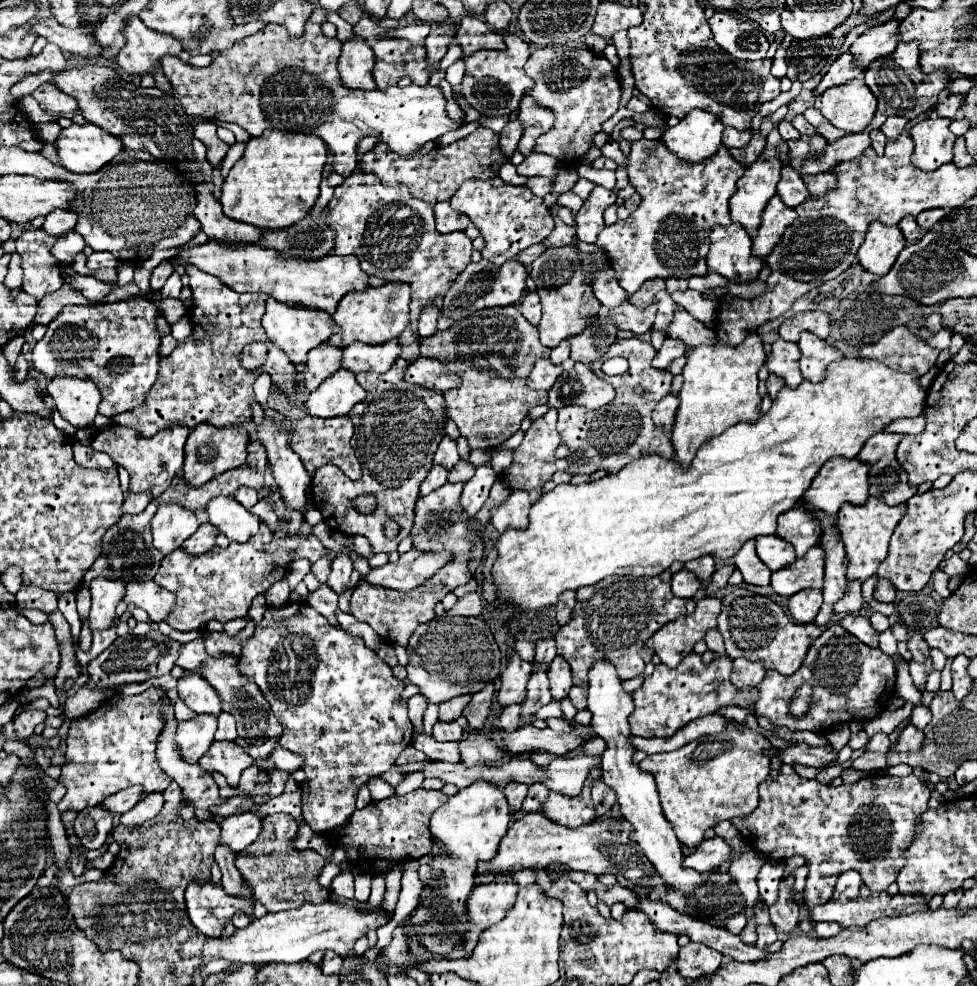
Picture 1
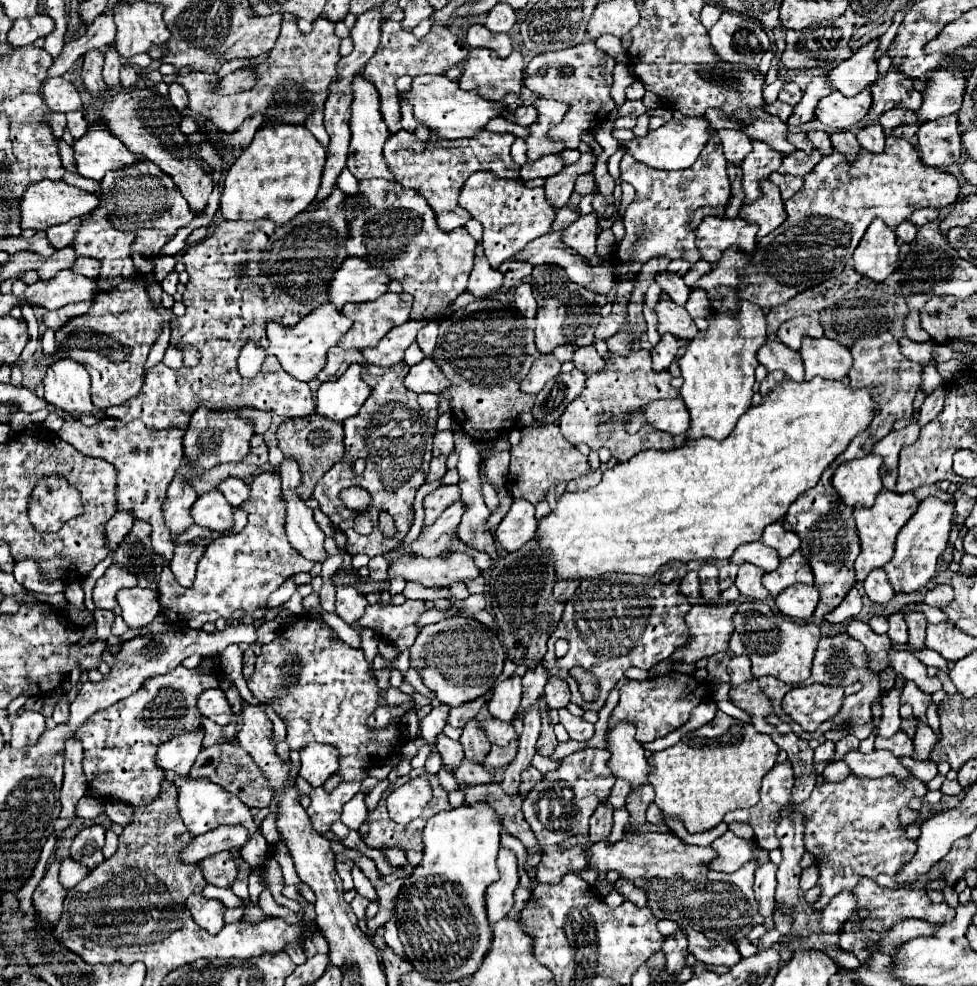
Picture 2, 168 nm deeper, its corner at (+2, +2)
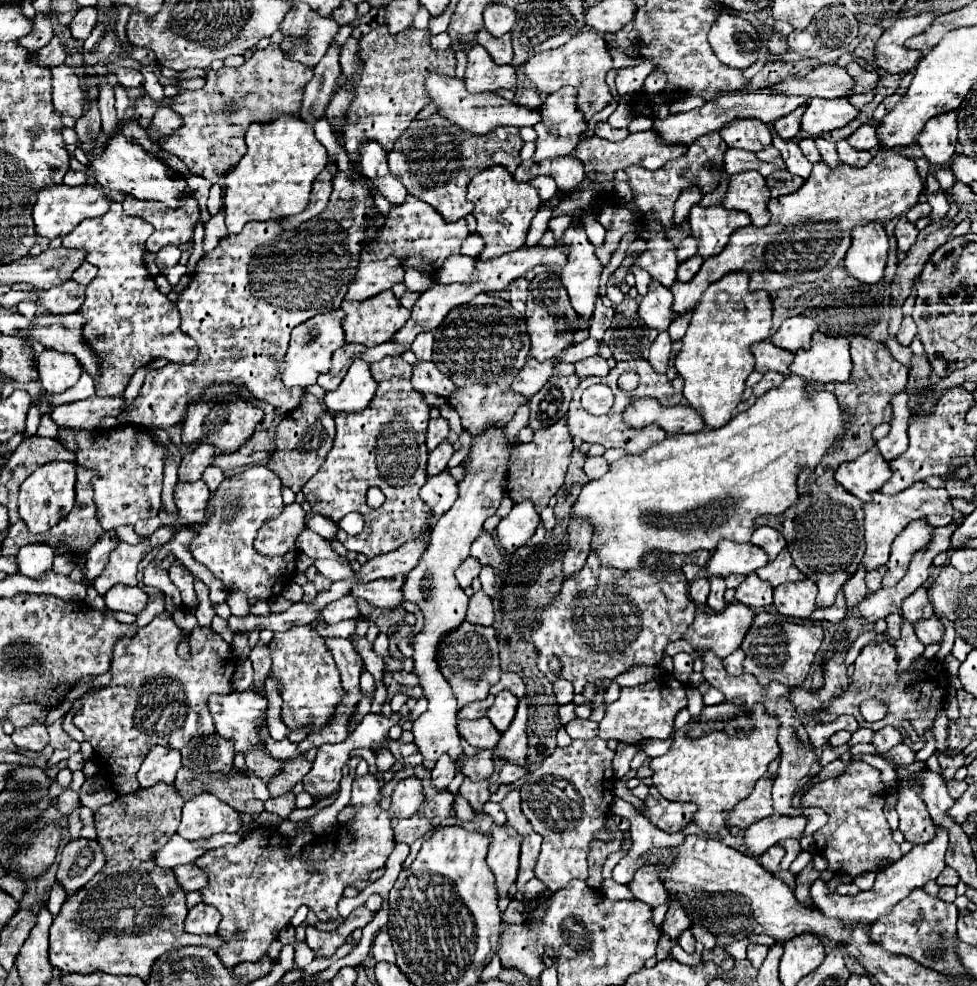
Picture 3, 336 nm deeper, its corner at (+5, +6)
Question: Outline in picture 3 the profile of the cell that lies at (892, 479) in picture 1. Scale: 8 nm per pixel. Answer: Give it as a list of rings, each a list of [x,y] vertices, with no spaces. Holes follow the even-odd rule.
[[[900,392],[896,394],[892,400],[892,422],[890,422],[890,432],[886,438],[878,440],[876,446],[880,448],[882,456],[890,462],[894,460],[894,456],[898,456],[900,452],[906,450],[908,446],[908,420],[910,420],[910,410],[908,410],[908,394],[906,392]]]

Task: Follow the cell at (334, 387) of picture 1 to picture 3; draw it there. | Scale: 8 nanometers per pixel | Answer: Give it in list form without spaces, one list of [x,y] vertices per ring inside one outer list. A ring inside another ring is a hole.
[[[362,360],[352,362],[342,384],[324,396],[326,408],[334,412],[358,412],[364,410],[376,394],[376,380],[370,374],[370,366]]]

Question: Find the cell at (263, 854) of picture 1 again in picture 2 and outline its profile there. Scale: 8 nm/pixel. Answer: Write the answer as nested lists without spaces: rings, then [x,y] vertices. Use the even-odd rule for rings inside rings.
[[[221,852],[221,854],[209,856],[201,862],[201,866],[203,866],[203,876],[209,884],[231,888],[233,882],[237,880],[239,860],[235,860],[231,852]]]

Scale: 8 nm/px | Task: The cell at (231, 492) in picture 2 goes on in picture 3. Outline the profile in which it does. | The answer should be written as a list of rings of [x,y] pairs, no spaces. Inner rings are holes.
[[[208,466],[202,474],[202,480],[206,482],[206,486],[214,492],[218,488],[218,484],[224,480],[224,472],[218,466]]]

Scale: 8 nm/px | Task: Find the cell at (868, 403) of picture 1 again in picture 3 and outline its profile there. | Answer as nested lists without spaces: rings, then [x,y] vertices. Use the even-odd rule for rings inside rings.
[[[788,376],[782,388],[766,392],[748,410],[736,414],[726,426],[668,436],[664,442],[650,446],[638,456],[624,456],[612,462],[602,478],[590,480],[574,504],[574,516],[590,520],[594,528],[592,548],[600,562],[604,566],[632,570],[638,568],[642,556],[652,550],[690,554],[700,548],[714,552],[724,538],[732,542],[750,542],[750,536],[756,530],[754,520],[758,516],[782,514],[792,506],[798,500],[798,470],[802,470],[804,464],[814,468],[826,450],[838,440],[842,426],[846,424],[846,416],[842,416],[834,394],[828,390],[806,394],[804,386],[804,378]]]

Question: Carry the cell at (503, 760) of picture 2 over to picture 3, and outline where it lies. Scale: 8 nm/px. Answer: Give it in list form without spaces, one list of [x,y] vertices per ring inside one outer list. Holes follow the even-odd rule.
[[[522,698],[518,704],[516,718],[510,724],[510,730],[502,734],[498,746],[494,748],[494,754],[498,758],[506,762],[518,762],[520,766],[526,764],[526,718],[528,718],[526,698]]]

